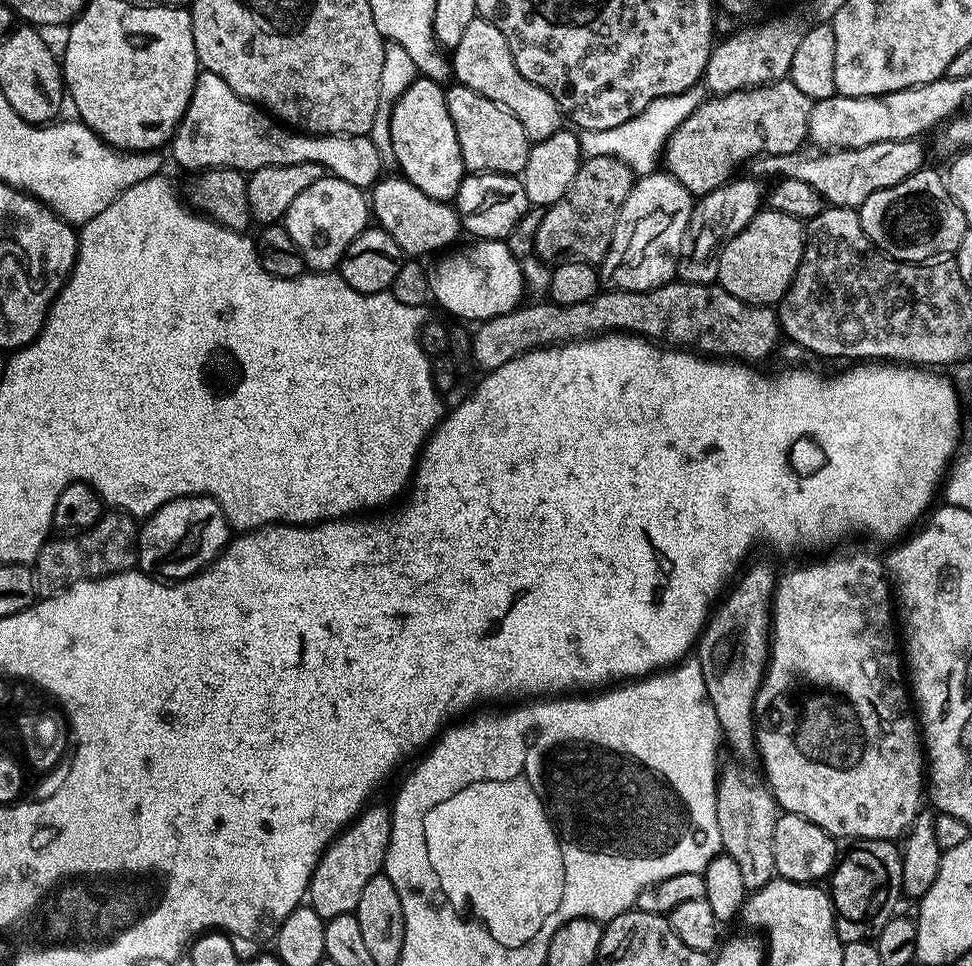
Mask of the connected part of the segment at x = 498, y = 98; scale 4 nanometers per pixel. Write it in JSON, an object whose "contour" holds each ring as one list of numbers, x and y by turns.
{"contour":[[477,18,474,22,470,22,470,27,464,32,458,46,451,49,450,63,455,83,464,84,470,90,490,98,496,104,501,104,506,110,510,110,514,114,514,118,518,118,518,122,522,122,529,141,545,140,550,138,550,134,561,131,562,113,558,102,554,102,554,98,549,92,542,90,542,86,522,78,522,74,518,74,518,66,514,66,514,58,510,54,510,46,506,46,506,38,502,38,502,30,498,30,498,26,494,26,489,20]]}

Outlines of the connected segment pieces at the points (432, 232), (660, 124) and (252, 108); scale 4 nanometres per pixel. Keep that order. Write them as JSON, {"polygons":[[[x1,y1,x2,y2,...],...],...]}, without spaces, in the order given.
{"polygons":[[[400,174,385,175,372,185,370,212,375,223,383,228,386,234,390,234,394,242,398,242,398,246,408,258,425,258,424,256,430,255,431,252,443,253,462,236,460,215,456,213,455,207,443,200,430,198,430,194,422,194,418,186,414,186]],[[700,86,688,88,673,96,658,98,654,102,650,102,650,106,646,106,646,110,642,110,634,118,622,122,622,126,614,126,610,130,581,131,579,133,580,151,585,157,613,156,626,162,633,177,648,176,651,172,657,171,658,159,663,153,669,134,684,122,700,104,704,103,705,99,705,89]],[[205,71,197,75,186,114,170,141,171,148,173,158,184,168,238,168,245,174,275,164,301,164,304,158,310,158,311,164,336,166,342,158,338,156,340,144,322,142,322,136,285,126,265,109,230,90,218,74]]]}

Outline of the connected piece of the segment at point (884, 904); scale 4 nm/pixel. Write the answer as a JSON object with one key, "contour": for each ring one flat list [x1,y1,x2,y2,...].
{"contour":[[861,840,848,853,841,855,836,861,835,868,830,873,832,888,832,906,836,910,836,929,838,938,844,944,872,940,886,926,886,922,897,911,896,903,902,900,902,852,890,840]]}

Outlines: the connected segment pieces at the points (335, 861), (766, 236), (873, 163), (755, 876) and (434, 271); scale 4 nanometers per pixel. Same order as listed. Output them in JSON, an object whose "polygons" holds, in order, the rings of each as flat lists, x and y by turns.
{"polygons":[[[365,807,364,811,329,844,308,883,307,903,323,918,329,920,338,914,355,913,358,898,370,878,381,875,388,843,392,833,392,813,387,807]],[[761,210,739,234,723,241,716,262,720,287,747,304,772,306,784,299,804,253,806,228,790,214]],[[919,139,895,140,894,142,878,142,861,148,841,148,839,150,824,150,820,156,790,156,754,157,750,161,751,175,756,178,798,178,798,182,806,182,806,186,814,186,818,194,829,205,838,208,859,209,862,202,870,194,878,190,886,190,925,167,924,148]],[[728,764,719,769,716,778,718,834,723,855,734,858,742,874,745,889,755,890,769,884,776,876,774,866,774,826,778,815,776,799,748,768]],[[477,239,468,243,472,244,452,250,457,252,449,251,441,255,437,259,441,260,431,265,431,299,437,300,446,311,461,316,459,319,464,322,483,322,504,312,511,312,521,303,520,295,526,292,521,261,510,254,504,240]]]}

